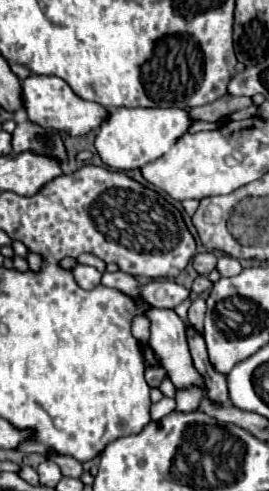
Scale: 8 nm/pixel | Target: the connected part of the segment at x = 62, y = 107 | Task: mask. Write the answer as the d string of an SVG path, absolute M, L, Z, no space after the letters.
M30 75L22 81L22 105L32 123L38 123L40 127L64 131L72 137L86 135L88 131L98 129L102 119L106 119L108 115L108 111L102 105L80 99L64 79L46 77L46 75Z

